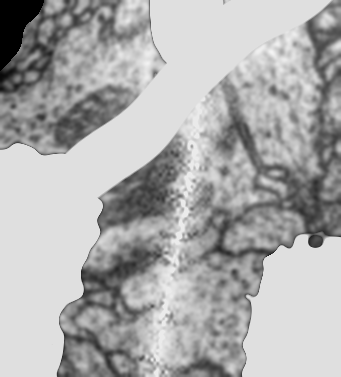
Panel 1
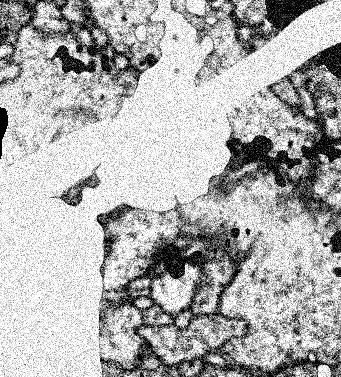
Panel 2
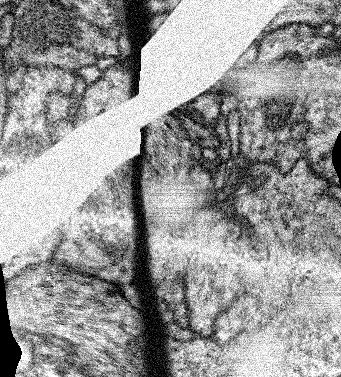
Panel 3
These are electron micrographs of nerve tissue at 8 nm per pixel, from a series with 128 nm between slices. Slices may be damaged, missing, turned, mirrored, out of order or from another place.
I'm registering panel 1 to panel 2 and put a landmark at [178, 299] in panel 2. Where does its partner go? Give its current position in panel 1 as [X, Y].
[135, 297]

